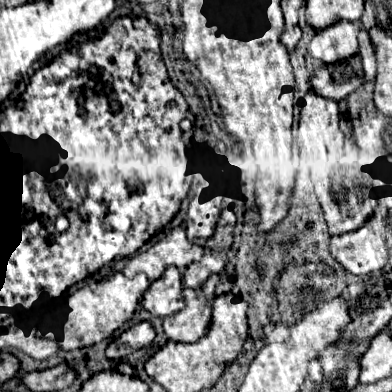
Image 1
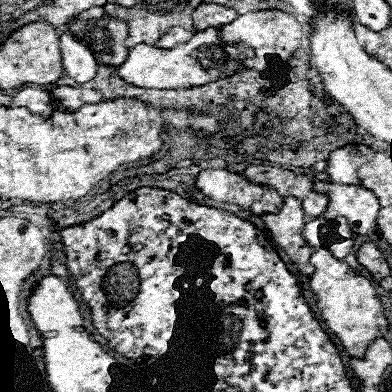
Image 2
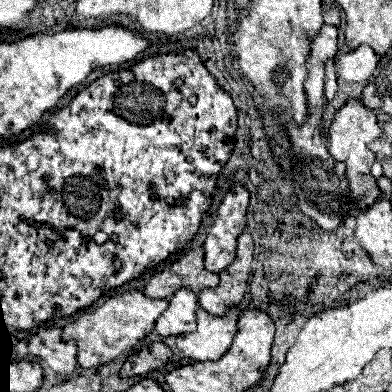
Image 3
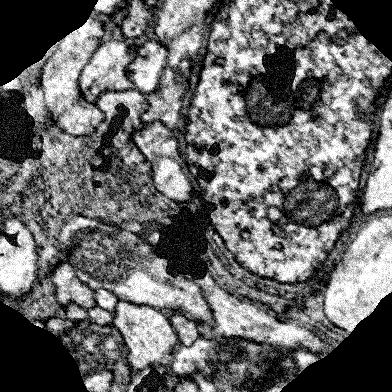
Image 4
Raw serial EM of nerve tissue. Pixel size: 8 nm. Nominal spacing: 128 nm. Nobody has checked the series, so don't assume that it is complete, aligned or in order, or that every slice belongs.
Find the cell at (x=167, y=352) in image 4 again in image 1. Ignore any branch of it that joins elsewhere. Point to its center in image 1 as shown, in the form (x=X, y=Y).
(x=347, y=193)

